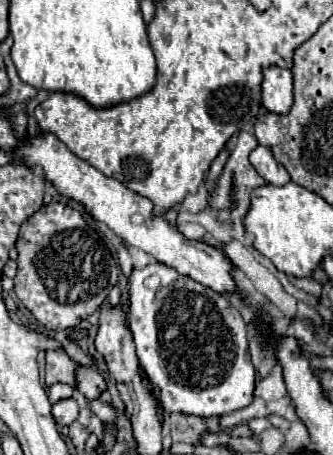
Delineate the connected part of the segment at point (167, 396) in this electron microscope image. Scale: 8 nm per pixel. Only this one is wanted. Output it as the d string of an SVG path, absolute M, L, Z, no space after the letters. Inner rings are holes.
M149 264L147 268L133 270L131 280L129 280L129 302L131 302L129 330L137 346L137 358L143 370L147 372L149 380L155 386L159 386L161 406L165 408L165 412L181 412L181 414L191 414L199 418L227 416L239 408L249 406L253 400L255 368L249 358L247 324L241 318L239 310L231 308L231 304L221 294L213 292L211 288L207 294L205 286L191 282L191 280L185 280L185 282L181 274L177 274L173 268L167 268L165 264ZM153 274L159 274L161 278L159 302L155 300L157 290L151 290L145 286L145 278Z

